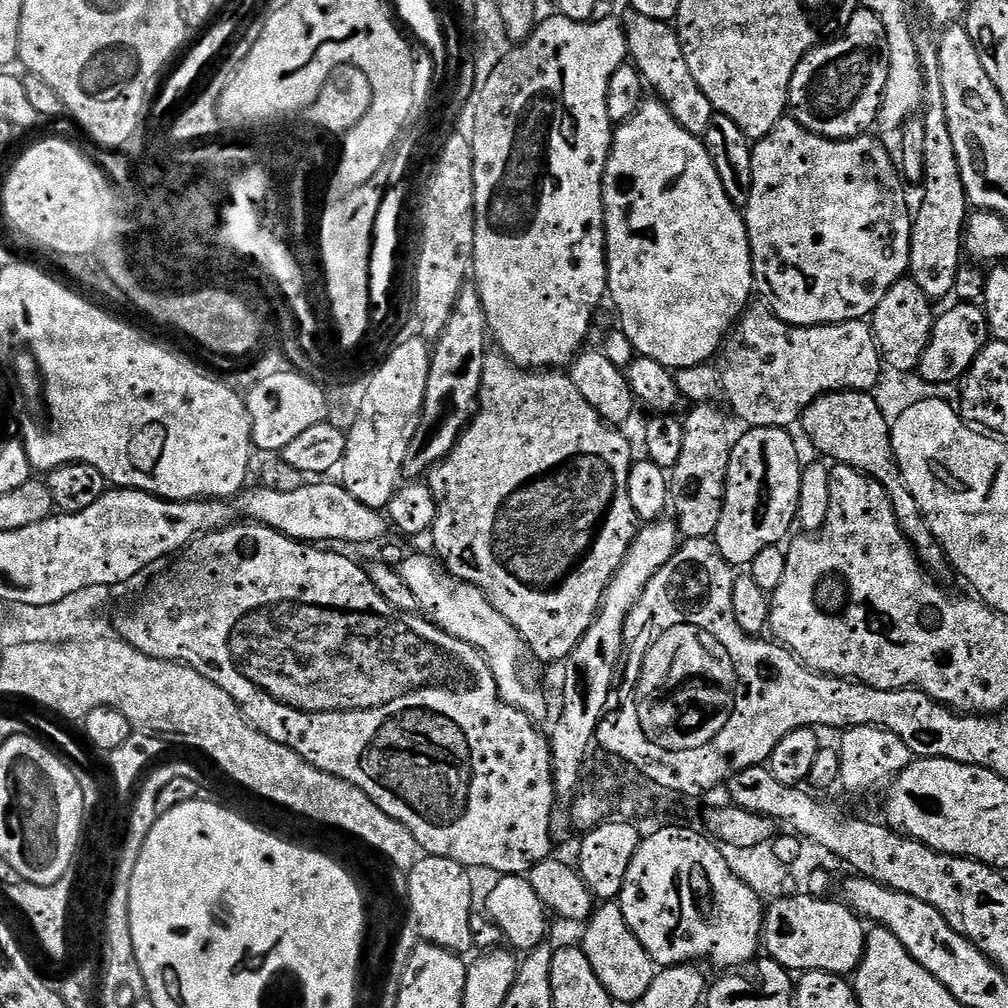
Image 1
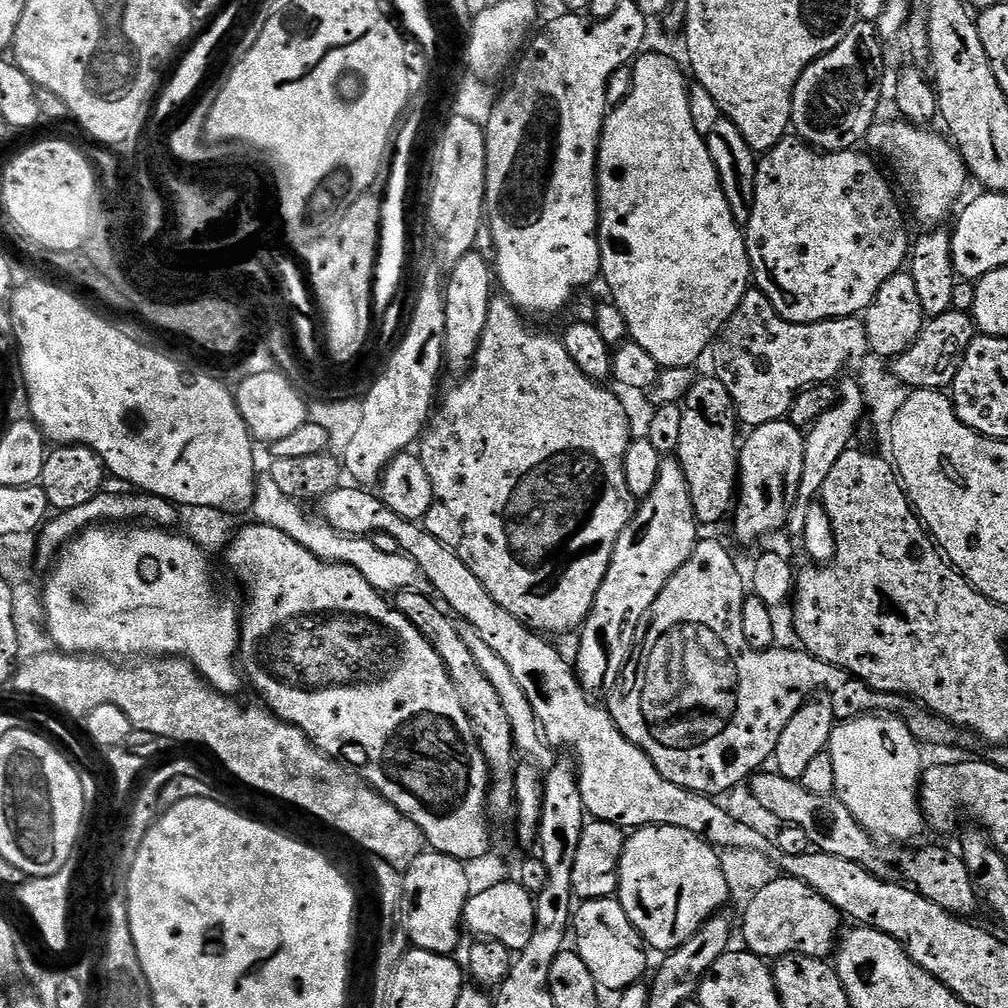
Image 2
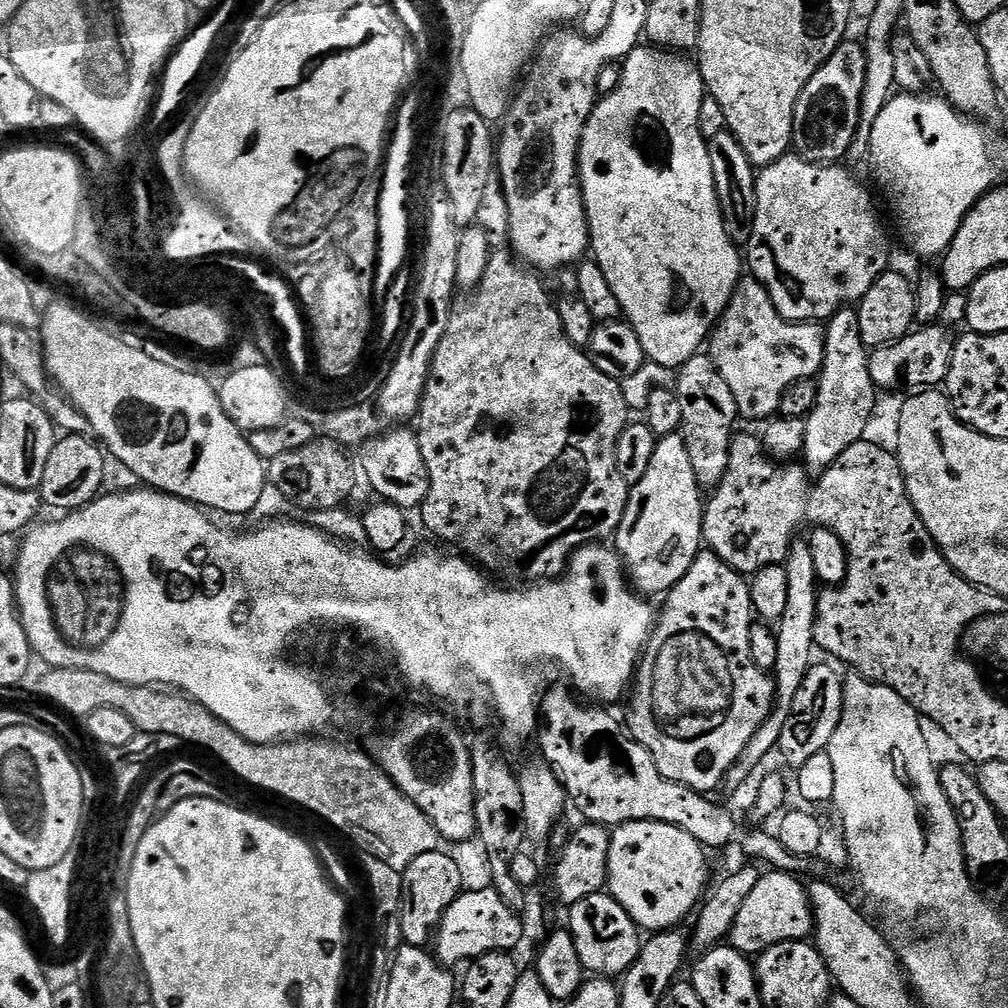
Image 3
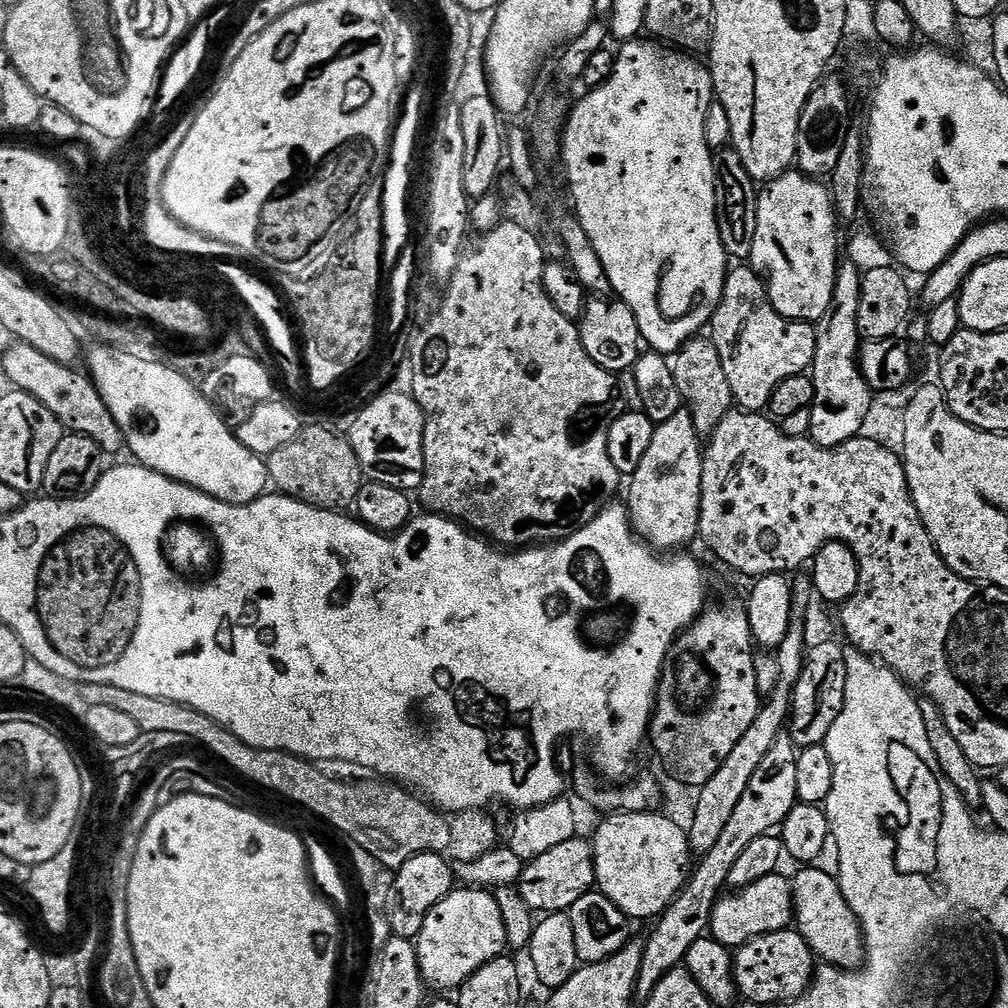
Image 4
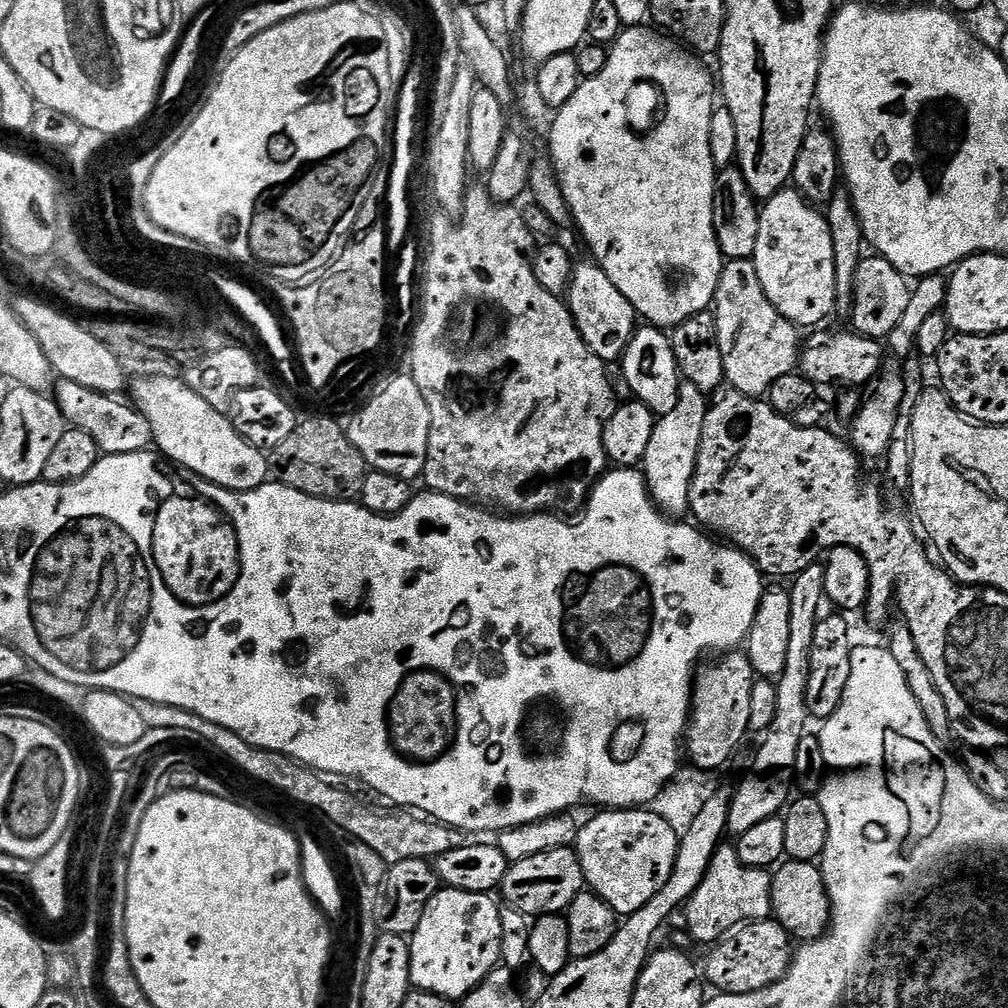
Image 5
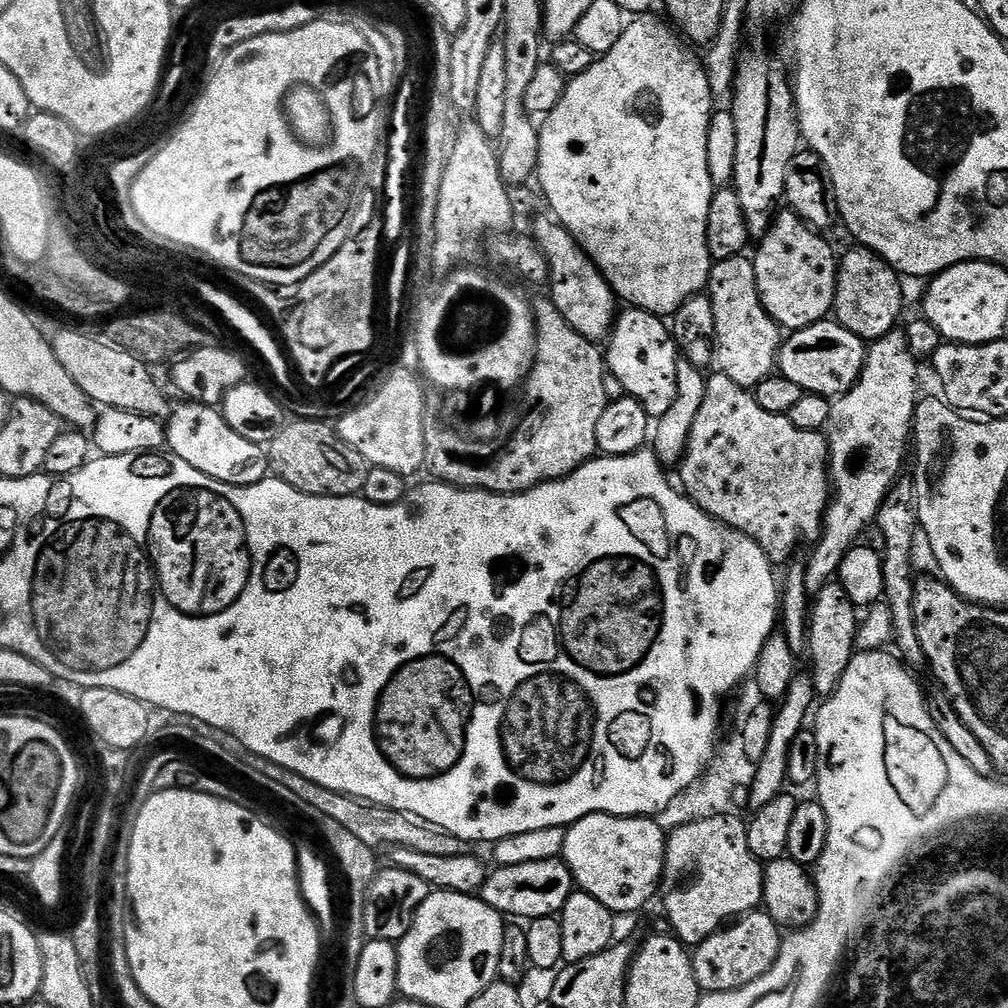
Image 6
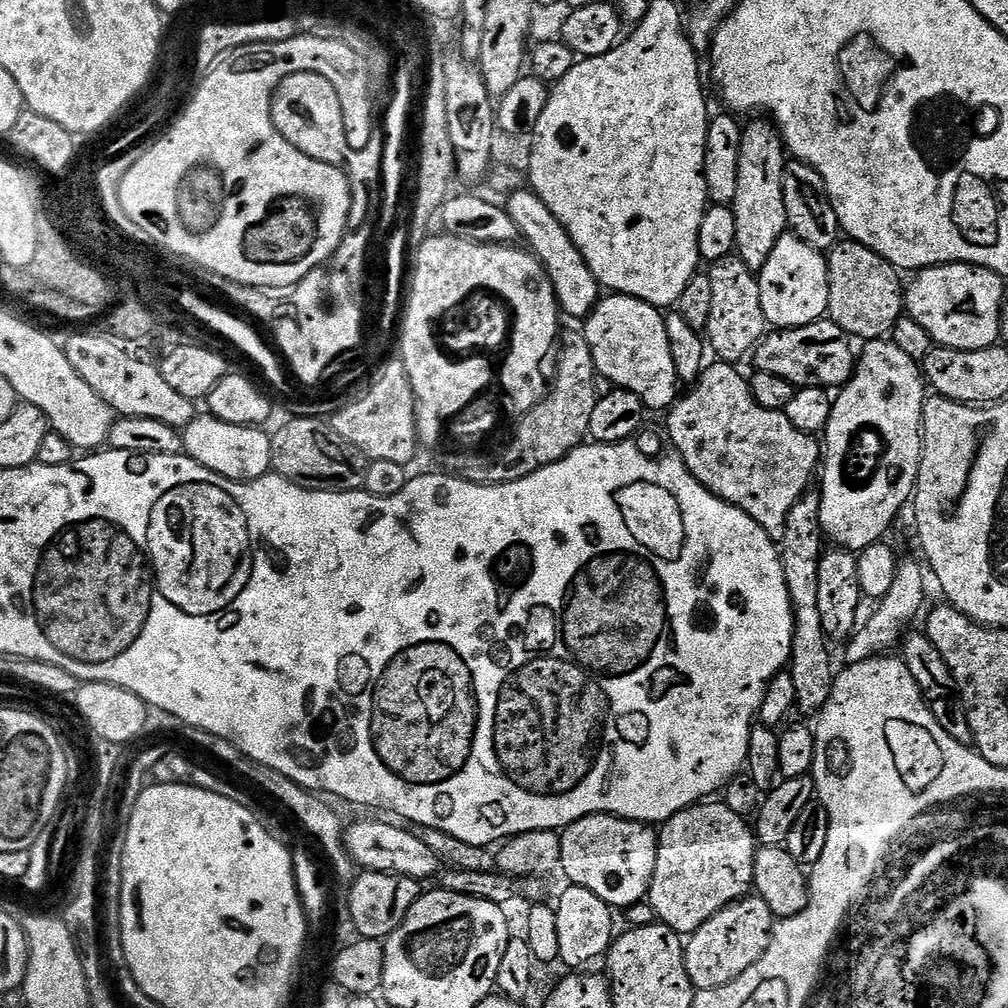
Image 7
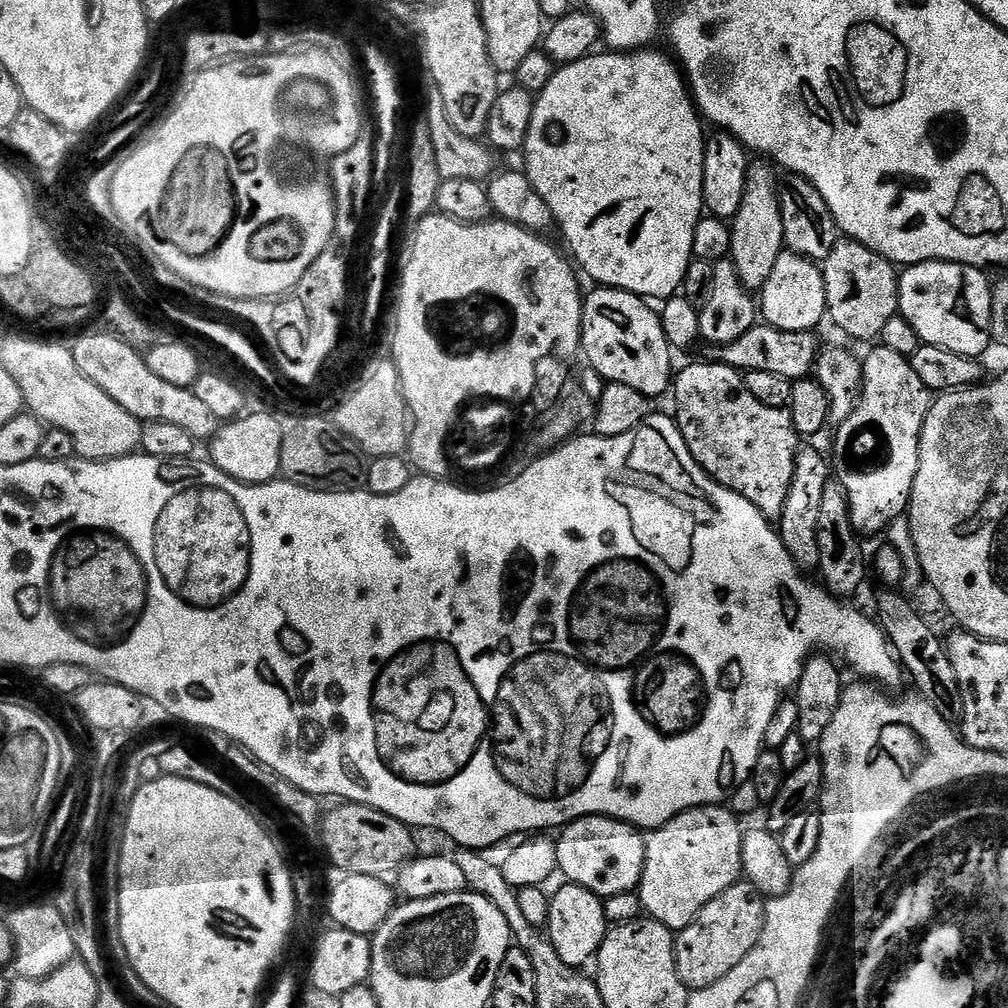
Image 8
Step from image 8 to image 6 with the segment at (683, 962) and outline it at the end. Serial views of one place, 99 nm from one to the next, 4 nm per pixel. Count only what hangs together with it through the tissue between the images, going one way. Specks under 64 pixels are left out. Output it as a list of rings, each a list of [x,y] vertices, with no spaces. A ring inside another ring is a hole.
[[[763,910],[747,912],[739,917],[731,926],[725,926],[695,945],[691,953],[694,966],[694,978],[698,982],[701,993],[729,992],[738,990],[766,974],[780,953],[782,929]]]

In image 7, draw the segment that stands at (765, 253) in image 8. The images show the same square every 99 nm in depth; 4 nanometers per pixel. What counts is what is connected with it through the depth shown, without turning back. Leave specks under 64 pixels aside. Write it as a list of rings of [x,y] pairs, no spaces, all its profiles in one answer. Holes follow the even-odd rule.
[[[752,118],[749,120],[752,121],[743,125],[742,150],[738,154],[738,194],[730,207],[734,214],[735,255],[740,256],[742,262],[746,262],[751,272],[758,274],[762,266],[766,266],[766,258],[770,258],[770,253],[774,251],[778,238],[782,238],[784,233],[789,231],[786,206],[782,198],[782,174],[786,163],[786,149],[780,130],[771,119]]]

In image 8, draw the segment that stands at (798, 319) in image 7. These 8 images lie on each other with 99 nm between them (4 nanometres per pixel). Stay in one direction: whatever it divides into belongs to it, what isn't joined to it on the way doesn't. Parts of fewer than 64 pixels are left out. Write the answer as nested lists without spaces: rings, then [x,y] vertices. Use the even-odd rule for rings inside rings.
[[[787,250],[781,252],[770,278],[766,278],[766,286],[758,293],[758,312],[763,323],[783,332],[810,332],[819,329],[819,324],[826,320],[827,311],[821,265]]]

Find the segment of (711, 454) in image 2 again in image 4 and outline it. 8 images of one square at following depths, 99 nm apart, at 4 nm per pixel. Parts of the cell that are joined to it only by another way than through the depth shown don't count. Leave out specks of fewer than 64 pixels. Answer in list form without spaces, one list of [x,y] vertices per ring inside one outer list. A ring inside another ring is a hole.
[[[704,334],[693,336],[675,353],[671,365],[683,407],[692,415],[694,430],[701,438],[707,437],[734,408],[730,382],[726,382],[726,370],[722,370],[714,342]]]

